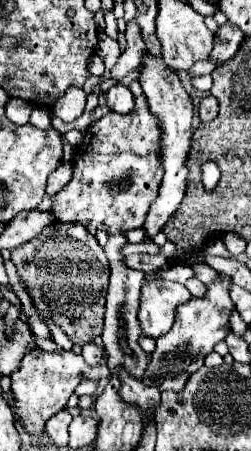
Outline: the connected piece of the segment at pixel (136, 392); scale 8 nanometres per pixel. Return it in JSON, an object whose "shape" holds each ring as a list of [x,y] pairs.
{"shape":[[[125,370],[119,372],[119,380],[121,380],[119,396],[125,404],[133,404],[133,406],[139,408],[143,428],[155,424],[155,410],[157,410],[157,404],[159,404],[159,390],[155,386],[143,384],[143,380],[139,380],[135,376],[129,376],[129,372],[125,372]]]}

